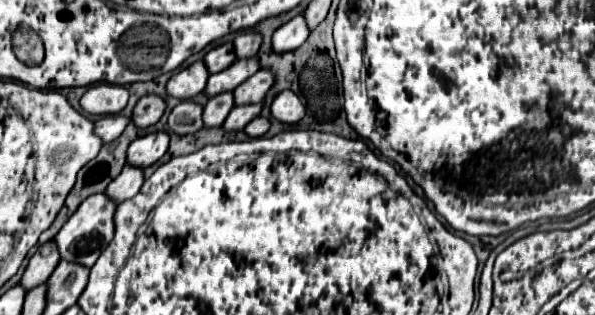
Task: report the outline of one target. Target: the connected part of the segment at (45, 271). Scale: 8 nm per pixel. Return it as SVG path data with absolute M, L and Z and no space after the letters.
M53 240L39 246L39 250L29 258L29 264L23 272L19 286L29 290L29 288L35 288L39 284L45 284L45 280L51 276L57 262L59 262L59 252L57 252L57 246L53 244Z

